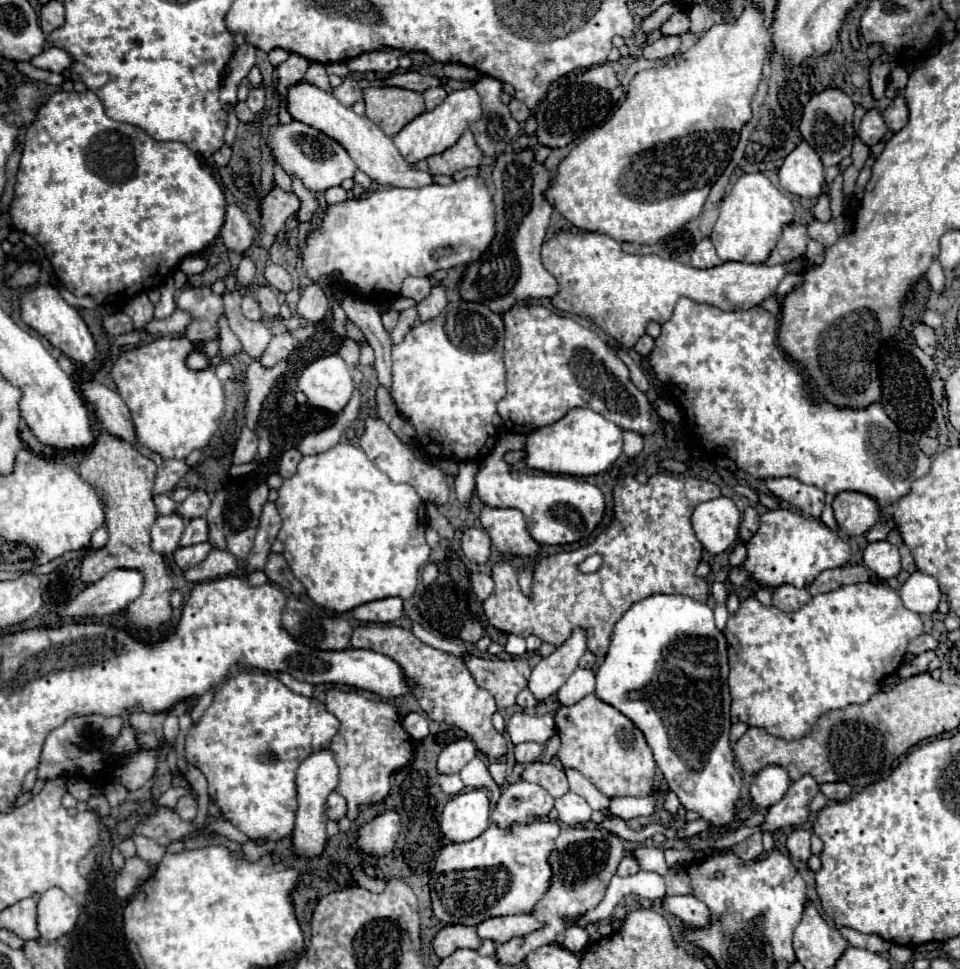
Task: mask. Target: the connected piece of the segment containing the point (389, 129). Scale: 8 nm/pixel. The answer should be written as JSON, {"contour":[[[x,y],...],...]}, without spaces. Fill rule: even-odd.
{"contour":[[[365,87],[365,115],[389,137],[397,135],[409,121],[425,111],[423,95],[401,87]]]}

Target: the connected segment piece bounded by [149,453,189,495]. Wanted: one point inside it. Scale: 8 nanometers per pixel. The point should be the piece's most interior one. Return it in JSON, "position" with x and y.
{"position":[169,471]}

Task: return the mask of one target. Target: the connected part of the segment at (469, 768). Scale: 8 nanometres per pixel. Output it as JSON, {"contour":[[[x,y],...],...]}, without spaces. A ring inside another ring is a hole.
{"contour":[[[479,757],[471,759],[471,761],[461,769],[459,777],[461,777],[461,781],[463,781],[467,787],[487,787],[487,789],[491,789],[491,791],[497,789],[493,777],[489,775],[487,765],[485,765],[483,759],[479,759]]]}

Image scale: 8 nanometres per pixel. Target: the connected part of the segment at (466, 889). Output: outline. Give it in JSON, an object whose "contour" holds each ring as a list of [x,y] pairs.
{"contour":[[[539,819],[531,825],[511,825],[511,829],[499,829],[495,823],[489,825],[475,841],[467,843],[449,843],[443,847],[435,861],[435,871],[431,875],[431,901],[433,913],[443,923],[461,923],[461,925],[479,925],[481,921],[495,915],[517,915],[533,913],[535,903],[543,899],[551,885],[553,869],[549,865],[549,853],[555,849],[555,839],[561,827],[557,821]]]}

